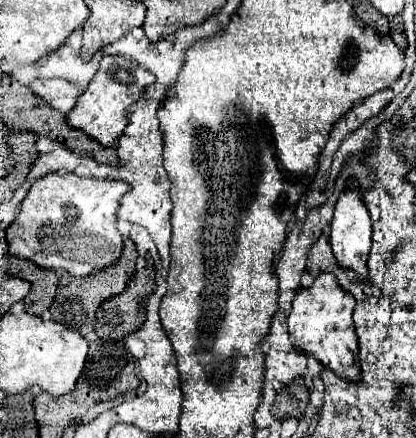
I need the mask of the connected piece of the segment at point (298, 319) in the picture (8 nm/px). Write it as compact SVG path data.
M321 271L311 287L299 287L295 291L293 309L289 315L289 335L291 343L299 351L311 353L325 367L333 369L337 375L345 379L357 379L361 373L359 367L359 345L353 327L353 309L355 299L349 295L333 273Z

